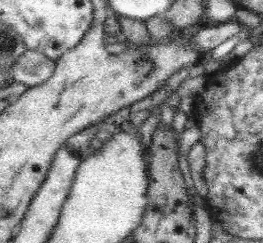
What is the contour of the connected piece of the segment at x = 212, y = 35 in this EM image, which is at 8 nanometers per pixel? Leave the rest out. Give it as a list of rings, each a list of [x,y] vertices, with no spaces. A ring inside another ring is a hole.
[[[235,20],[227,21],[226,23],[218,23],[217,26],[202,27],[202,30],[198,30],[189,41],[191,45],[199,50],[199,53],[205,53],[216,48],[219,44],[222,44],[228,38],[233,36],[243,36],[246,29],[239,22]]]

